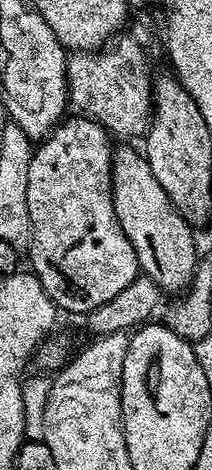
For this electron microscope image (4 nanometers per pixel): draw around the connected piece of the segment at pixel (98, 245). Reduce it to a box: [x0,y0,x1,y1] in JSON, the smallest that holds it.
[26,117,140,313]

